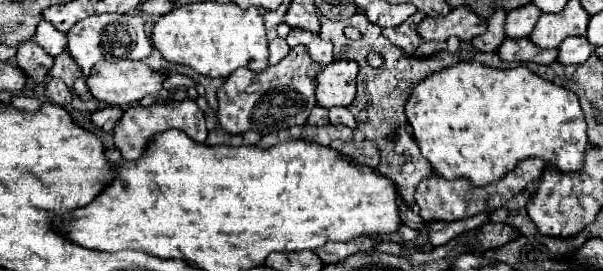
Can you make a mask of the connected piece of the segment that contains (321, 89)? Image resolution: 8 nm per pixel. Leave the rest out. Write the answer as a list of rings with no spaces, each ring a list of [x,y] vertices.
[[[334,60],[322,68],[316,84],[316,100],[322,108],[350,106],[356,98],[358,64],[354,60]]]

